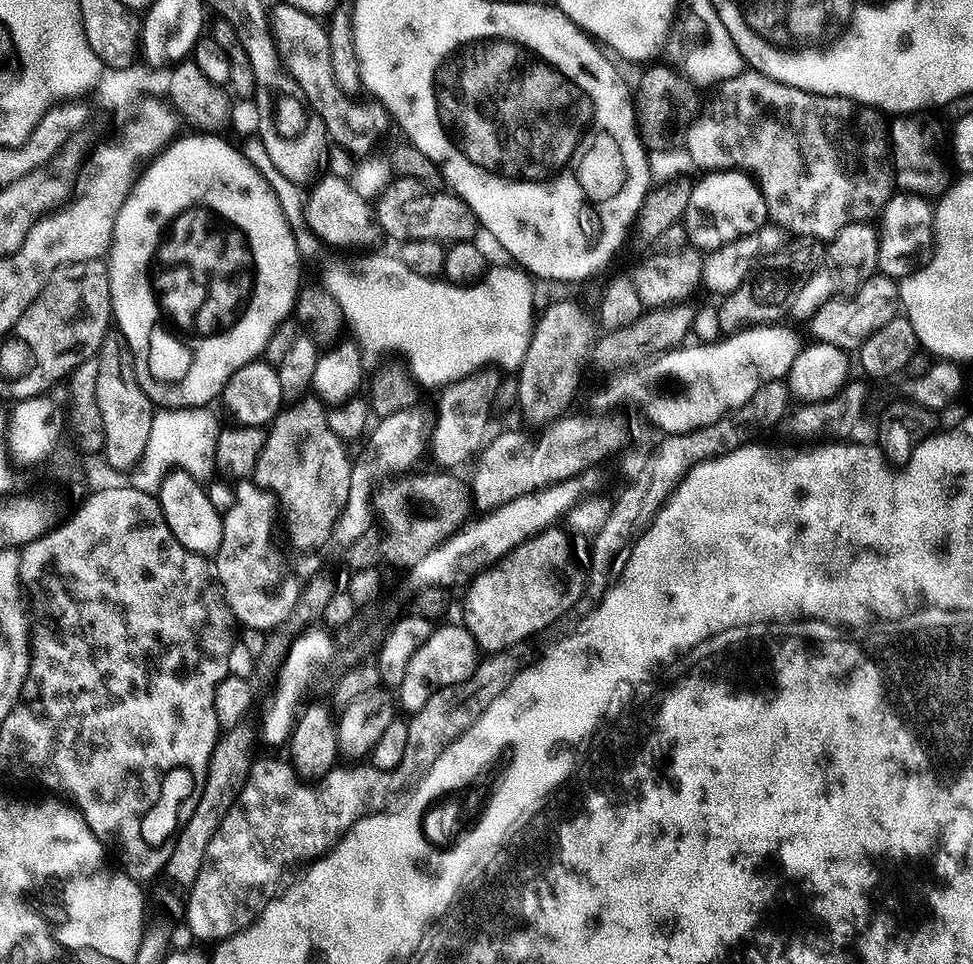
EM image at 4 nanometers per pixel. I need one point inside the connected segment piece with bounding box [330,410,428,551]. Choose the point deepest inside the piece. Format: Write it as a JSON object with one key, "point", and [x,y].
{"point":[398,441]}

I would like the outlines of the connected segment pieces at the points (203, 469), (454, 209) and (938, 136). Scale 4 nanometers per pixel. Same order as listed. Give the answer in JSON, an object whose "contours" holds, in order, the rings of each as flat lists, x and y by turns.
{"contours":[[[211,407,173,408,160,410,154,416,154,452,156,448,156,468,160,474,169,470,189,472,194,479,207,481,211,472,217,471,216,447,221,421,216,421]],[[393,178,374,200,374,215,379,231,395,242,406,240,439,240,455,242,472,240,478,232,476,215,459,196,448,190,429,192,410,178]],[[900,114,895,117,896,121,891,121,888,130,890,141,890,155,892,157,892,171,894,173,894,184,897,189,905,192,916,192,920,196,929,198,939,197,948,191,953,183,954,176,948,173,950,168,950,136,944,132,944,124,936,114]]]}

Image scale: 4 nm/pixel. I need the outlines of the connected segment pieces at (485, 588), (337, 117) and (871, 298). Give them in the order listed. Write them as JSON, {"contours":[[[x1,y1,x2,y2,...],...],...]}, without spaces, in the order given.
{"contours":[[[560,526,546,528,467,585,463,627,468,629,481,653,515,649,528,642,535,632,550,627,568,611,571,613,584,592,585,581,585,573,580,573,579,566,572,561,567,534]],[[280,2,276,9,271,9,270,16,274,21,276,49,280,61,283,62,284,69,292,75,294,82,298,82,300,96,324,123,329,141,346,149,353,157,371,157,377,151,376,143,387,134,388,124,390,128,390,117,383,105,370,98,357,99,355,95,344,93,342,87,338,86,331,66,328,29,312,13,303,12,301,8,290,6,287,2]],[[883,274,869,276,851,296,853,297,839,294,819,306,808,320,810,332,814,335,811,337,819,343,838,346,847,352,856,352,870,334,881,329,896,315,894,303,898,296,898,286,891,277]]]}

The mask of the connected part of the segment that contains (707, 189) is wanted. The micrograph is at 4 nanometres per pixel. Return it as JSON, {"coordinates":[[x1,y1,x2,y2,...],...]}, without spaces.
{"coordinates":[[710,172,704,175,701,175,701,180,698,179,693,183,692,189,690,190,690,206,686,206,686,210,684,211,684,218,682,223,685,226,686,234,688,235,688,244,691,247,697,250,711,250,713,248,721,248,722,246,726,246,726,242,734,242,738,238,742,238,746,234,750,234,754,230,758,230,762,227,768,220,768,207,766,206,766,202,764,201,764,195,760,190,759,184,756,183,755,180,752,179,751,176,748,175,747,172]]}

